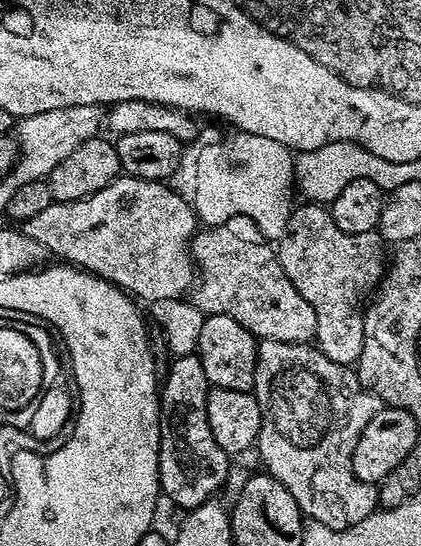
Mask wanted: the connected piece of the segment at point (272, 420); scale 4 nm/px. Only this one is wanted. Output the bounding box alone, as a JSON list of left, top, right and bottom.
[253,340,385,530]

